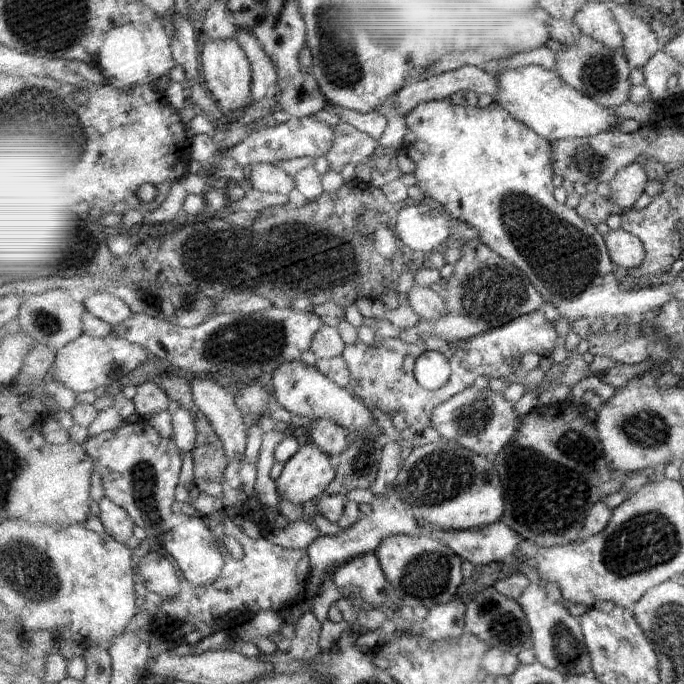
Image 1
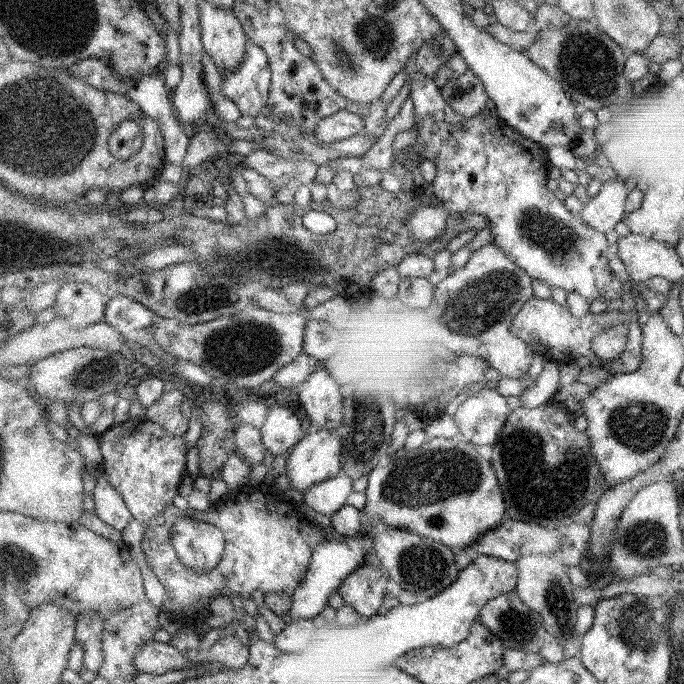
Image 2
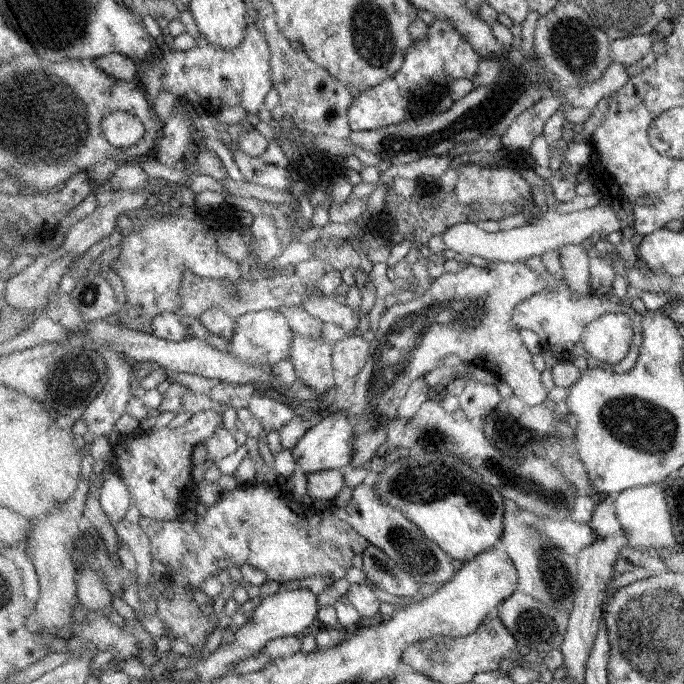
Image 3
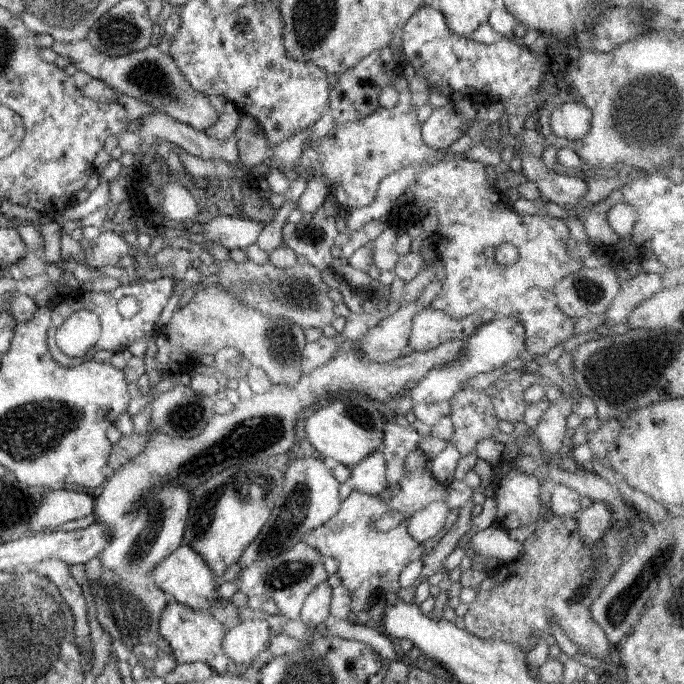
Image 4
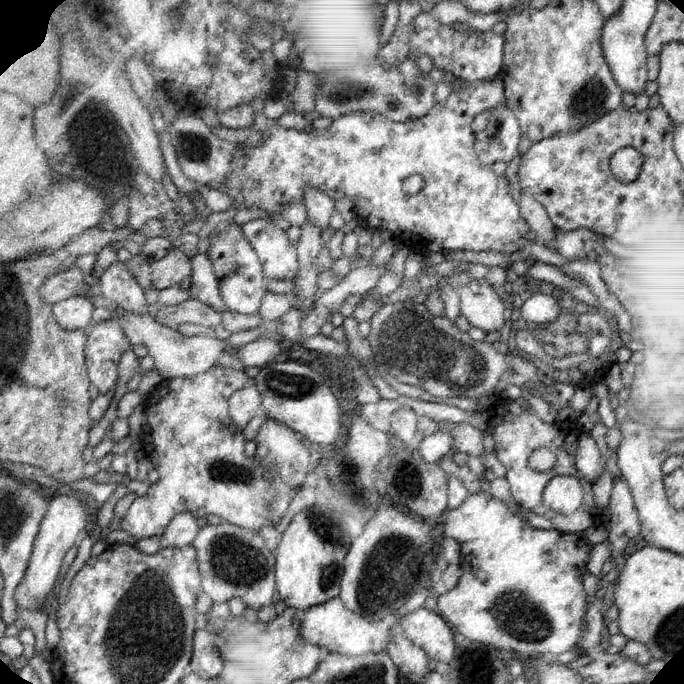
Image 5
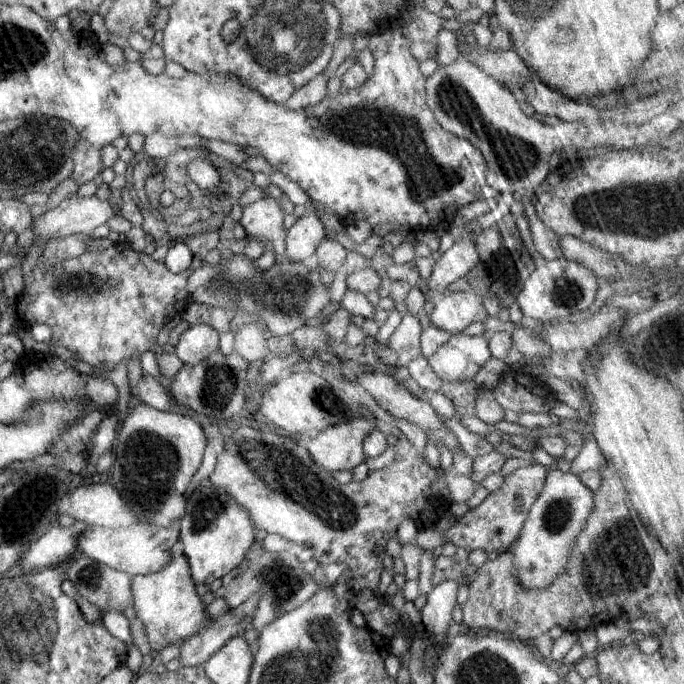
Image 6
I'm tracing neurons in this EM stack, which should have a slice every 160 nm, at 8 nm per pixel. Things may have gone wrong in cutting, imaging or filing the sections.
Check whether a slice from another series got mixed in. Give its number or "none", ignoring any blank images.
none

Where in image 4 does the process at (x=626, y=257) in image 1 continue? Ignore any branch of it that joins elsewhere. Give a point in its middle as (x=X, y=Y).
(x=4, y=247)

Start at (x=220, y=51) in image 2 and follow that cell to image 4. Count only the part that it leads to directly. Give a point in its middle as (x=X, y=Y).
(x=465, y=0)

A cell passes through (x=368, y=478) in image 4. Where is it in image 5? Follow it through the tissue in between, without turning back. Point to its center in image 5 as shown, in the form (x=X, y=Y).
(x=246, y=404)

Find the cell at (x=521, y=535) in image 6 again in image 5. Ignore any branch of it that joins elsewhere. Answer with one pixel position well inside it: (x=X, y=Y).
(x=77, y=314)

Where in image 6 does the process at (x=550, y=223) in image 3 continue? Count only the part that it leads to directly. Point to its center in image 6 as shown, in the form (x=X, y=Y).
(x=263, y=220)

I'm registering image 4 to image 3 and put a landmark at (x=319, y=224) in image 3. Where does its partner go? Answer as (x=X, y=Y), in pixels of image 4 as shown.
(x=364, y=224)

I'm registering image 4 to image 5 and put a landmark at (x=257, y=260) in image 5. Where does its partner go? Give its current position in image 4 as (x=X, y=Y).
(x=459, y=335)

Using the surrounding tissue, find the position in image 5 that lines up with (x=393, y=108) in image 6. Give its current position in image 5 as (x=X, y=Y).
(x=456, y=131)

